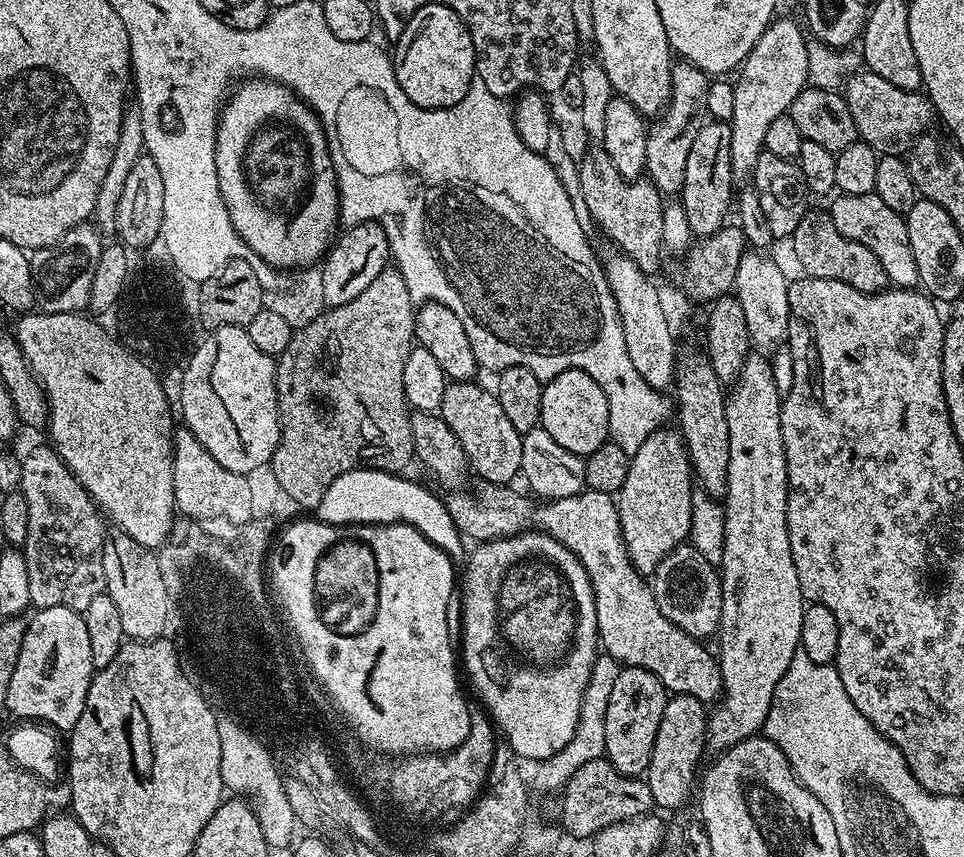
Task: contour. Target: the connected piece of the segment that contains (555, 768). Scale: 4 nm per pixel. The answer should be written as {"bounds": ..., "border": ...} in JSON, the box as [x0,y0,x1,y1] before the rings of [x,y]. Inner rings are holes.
{"bounds":[534,652,621,792],"border":[[[605,652],[597,655],[595,662],[592,664],[587,688],[583,694],[583,702],[580,703],[578,726],[575,728],[574,737],[562,750],[535,765],[534,784],[540,791],[552,792],[558,788],[563,789],[570,777],[586,762],[599,760],[604,756],[606,709],[610,702],[610,693],[614,690],[615,679],[618,678],[621,667],[612,655]]]}

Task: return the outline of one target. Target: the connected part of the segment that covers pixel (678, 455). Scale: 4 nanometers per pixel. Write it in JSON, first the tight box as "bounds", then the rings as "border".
{"bounds":[618,426,694,574],"border":[[[665,426],[658,429],[628,461],[626,482],[622,482],[618,493],[620,525],[637,572],[650,574],[670,554],[689,539],[692,532],[692,493],[694,473],[688,458],[688,447],[679,431]]]}

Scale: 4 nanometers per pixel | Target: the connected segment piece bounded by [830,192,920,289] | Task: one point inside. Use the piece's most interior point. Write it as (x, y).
(864, 217)

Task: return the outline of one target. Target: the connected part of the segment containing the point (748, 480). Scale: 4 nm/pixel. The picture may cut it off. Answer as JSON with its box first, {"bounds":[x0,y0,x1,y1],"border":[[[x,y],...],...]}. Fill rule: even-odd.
{"bounds":[707,354,806,754],"border":[[[764,354],[749,355],[738,378],[731,385],[725,402],[730,458],[727,491],[722,497],[724,553],[721,554],[720,560],[718,559],[722,569],[722,618],[718,629],[722,695],[708,717],[707,742],[707,747],[711,751],[713,748],[713,753],[716,754],[726,751],[738,742],[749,740],[763,729],[768,720],[768,711],[772,708],[772,701],[776,699],[778,682],[782,682],[782,674],[786,674],[794,654],[800,647],[802,614],[806,601],[798,586],[798,570],[790,554],[790,534],[786,522],[788,471],[786,450],[782,446],[781,403],[769,357]]]}

